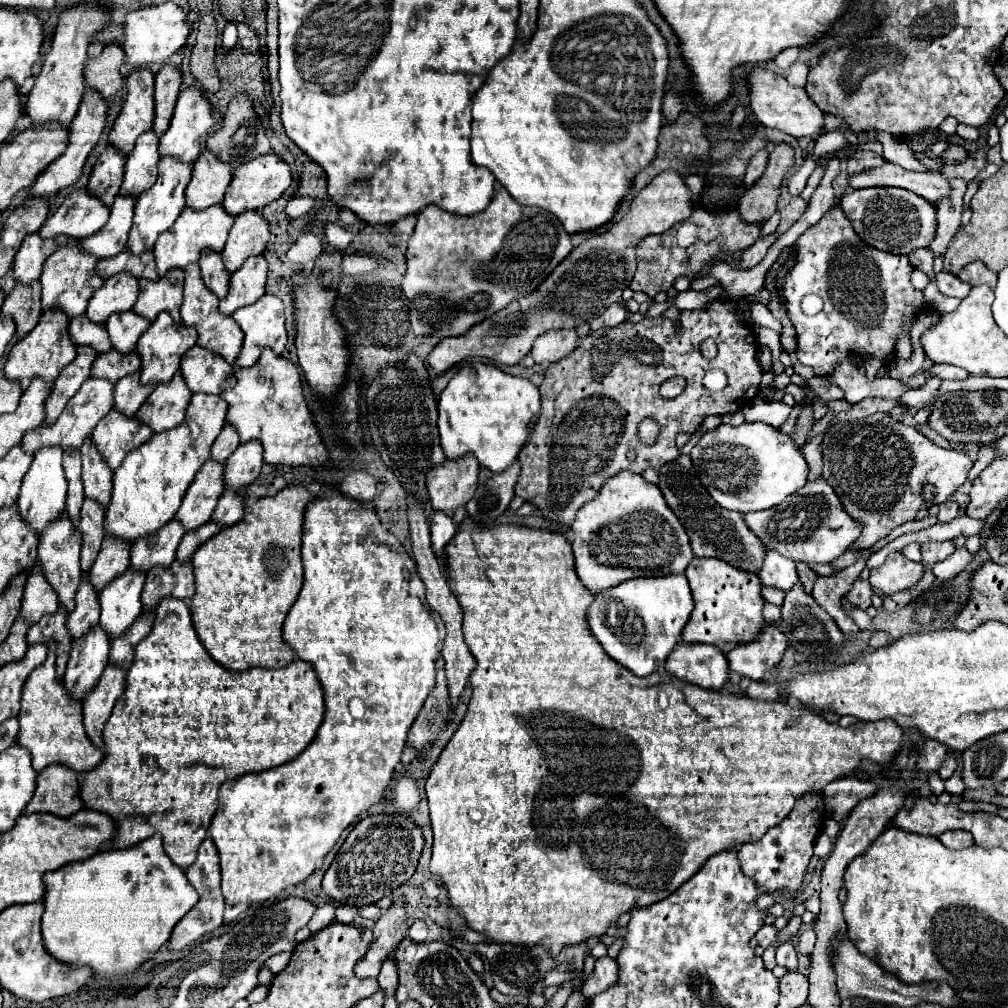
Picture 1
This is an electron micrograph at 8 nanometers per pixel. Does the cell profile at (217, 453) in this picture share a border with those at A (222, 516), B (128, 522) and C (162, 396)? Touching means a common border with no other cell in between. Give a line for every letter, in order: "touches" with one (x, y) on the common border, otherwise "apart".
A: apart
B: touches (213, 441)
C: apart

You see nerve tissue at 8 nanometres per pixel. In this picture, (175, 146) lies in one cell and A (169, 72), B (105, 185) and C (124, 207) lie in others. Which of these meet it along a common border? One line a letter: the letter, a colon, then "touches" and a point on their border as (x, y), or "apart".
A: touches (172, 114)
B: apart
C: apart

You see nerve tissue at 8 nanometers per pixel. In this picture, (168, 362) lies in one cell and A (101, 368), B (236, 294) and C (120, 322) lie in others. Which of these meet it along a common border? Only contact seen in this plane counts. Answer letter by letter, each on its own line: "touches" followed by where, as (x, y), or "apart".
A: touches (139, 359)
B: apart
C: touches (141, 335)

